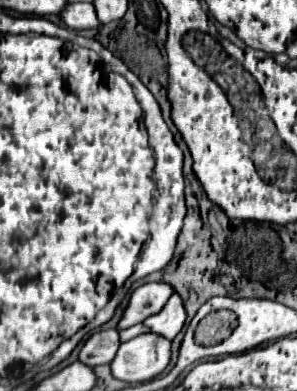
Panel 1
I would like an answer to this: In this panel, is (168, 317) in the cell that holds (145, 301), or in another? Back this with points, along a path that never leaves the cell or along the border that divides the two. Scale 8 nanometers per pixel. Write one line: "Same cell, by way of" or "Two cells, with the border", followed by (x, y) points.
Two cells, with the border (119, 331), (130, 328), (135, 324), (140, 324), (149, 316), (158, 314), (169, 301), (169, 298), (175, 293)

